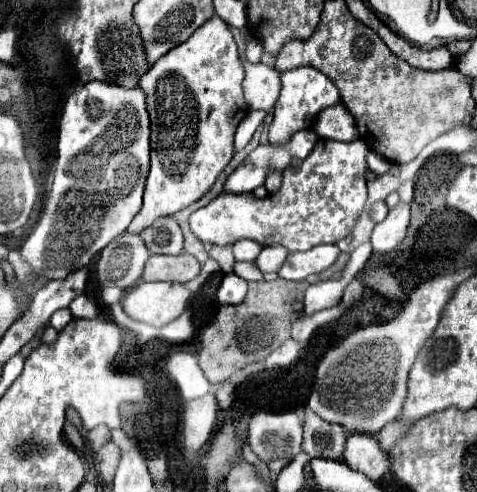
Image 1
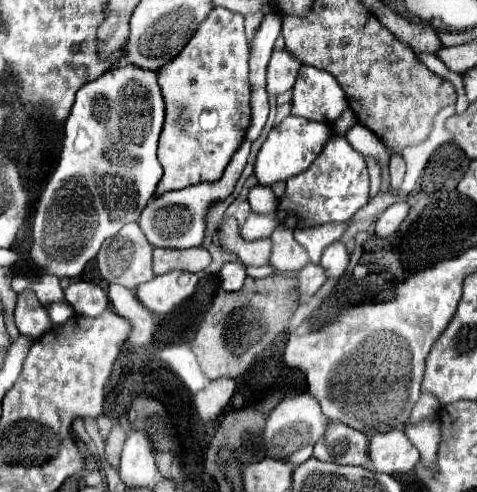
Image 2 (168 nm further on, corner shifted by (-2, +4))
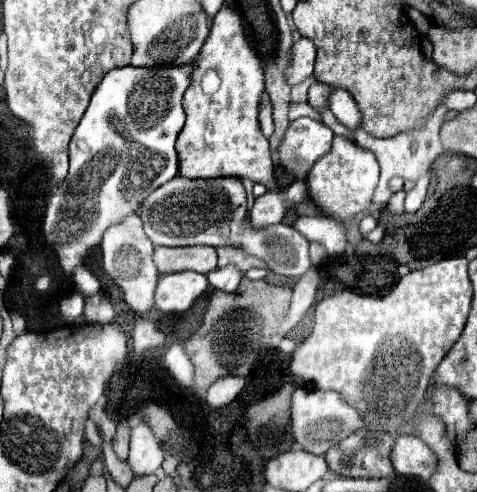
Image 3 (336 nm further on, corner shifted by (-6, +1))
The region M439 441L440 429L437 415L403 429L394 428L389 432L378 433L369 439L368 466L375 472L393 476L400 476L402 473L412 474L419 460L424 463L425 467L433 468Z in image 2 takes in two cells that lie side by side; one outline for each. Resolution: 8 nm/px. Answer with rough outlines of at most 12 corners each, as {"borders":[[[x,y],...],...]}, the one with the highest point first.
{"borders":[[[437,415],[404,427],[427,468],[435,466],[440,429]],[[403,429],[369,439],[375,472],[412,474],[421,459]]]}

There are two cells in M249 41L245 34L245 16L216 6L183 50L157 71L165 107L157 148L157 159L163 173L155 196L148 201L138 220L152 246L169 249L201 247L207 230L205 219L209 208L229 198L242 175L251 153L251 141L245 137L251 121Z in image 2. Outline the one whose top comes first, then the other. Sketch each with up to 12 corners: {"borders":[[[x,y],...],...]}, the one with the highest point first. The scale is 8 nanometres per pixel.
{"borders":[[[245,16],[157,71],[155,196],[217,182],[251,121]],[[244,137],[217,182],[153,196],[138,224],[158,248],[201,247],[214,203],[251,153]]]}

